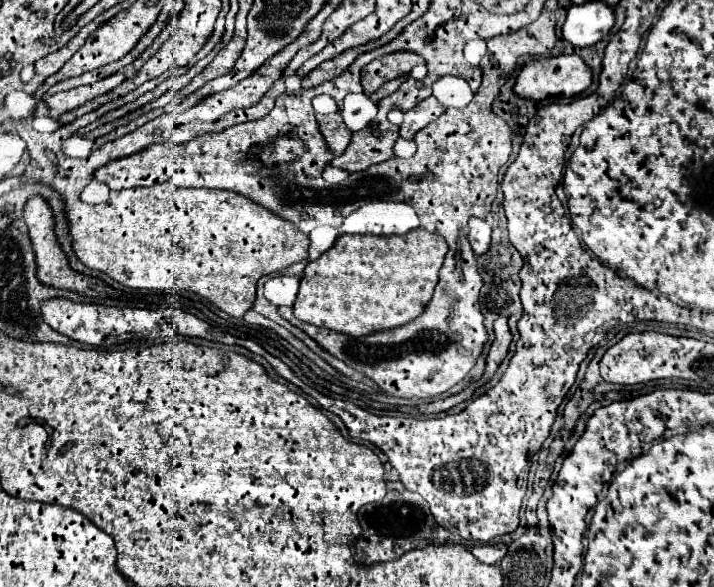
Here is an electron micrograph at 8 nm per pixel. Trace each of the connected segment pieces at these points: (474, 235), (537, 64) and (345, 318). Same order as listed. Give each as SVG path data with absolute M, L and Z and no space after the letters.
M470 219L468 221L470 233L468 233L468 241L474 249L476 255L482 255L490 249L490 225L482 219Z
M558 55L552 59L534 59L526 61L520 67L520 73L516 77L514 91L520 97L542 101L548 97L562 97L562 99L572 99L580 93L584 93L592 85L592 69L580 55Z
M426 229L408 235L342 235L332 249L308 263L294 303L296 319L350 337L402 327L424 313L438 285L448 245Z

